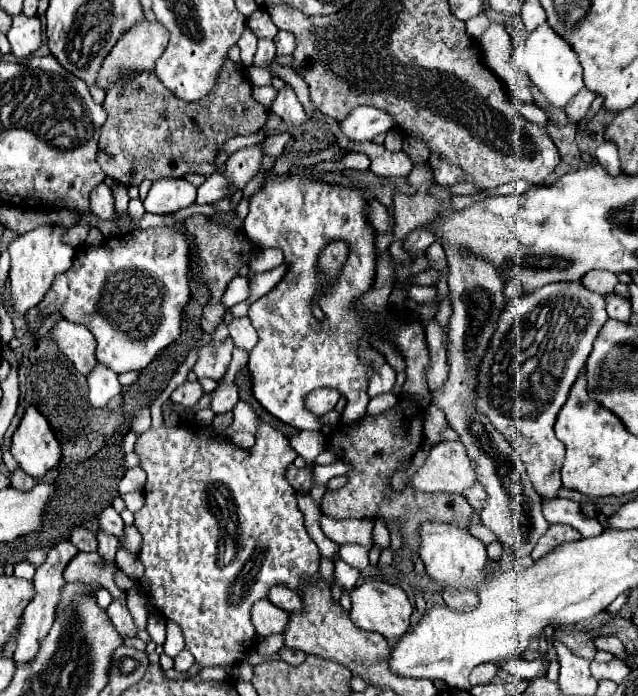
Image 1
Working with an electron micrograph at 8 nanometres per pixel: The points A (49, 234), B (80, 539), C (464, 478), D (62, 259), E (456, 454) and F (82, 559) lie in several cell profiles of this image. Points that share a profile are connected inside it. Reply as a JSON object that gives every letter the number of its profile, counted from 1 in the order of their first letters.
{"A":1,"B":2,"C":3,"D":1,"E":3,"F":4}

